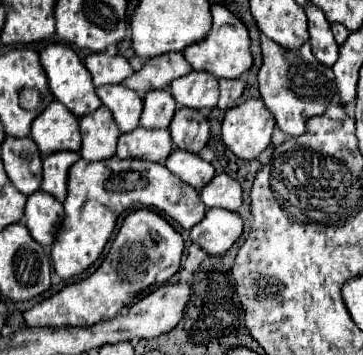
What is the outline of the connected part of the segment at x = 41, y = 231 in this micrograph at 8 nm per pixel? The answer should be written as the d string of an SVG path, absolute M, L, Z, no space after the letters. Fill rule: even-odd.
M39 189L33 195L29 195L23 221L31 237L43 247L49 247L63 221L63 203Z

